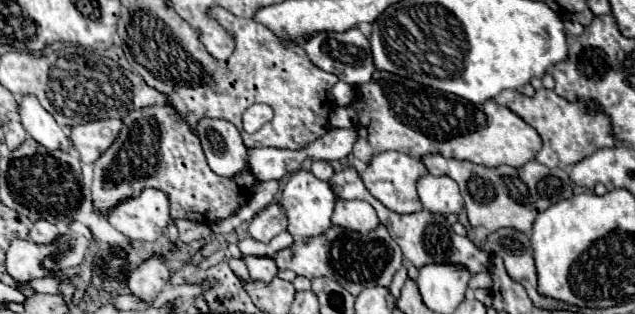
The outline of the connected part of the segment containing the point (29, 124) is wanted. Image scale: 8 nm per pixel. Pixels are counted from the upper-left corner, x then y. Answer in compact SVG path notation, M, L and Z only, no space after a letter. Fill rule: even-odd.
M23 95L19 99L19 117L25 131L47 149L71 149L71 141L61 125L41 107L35 95Z

